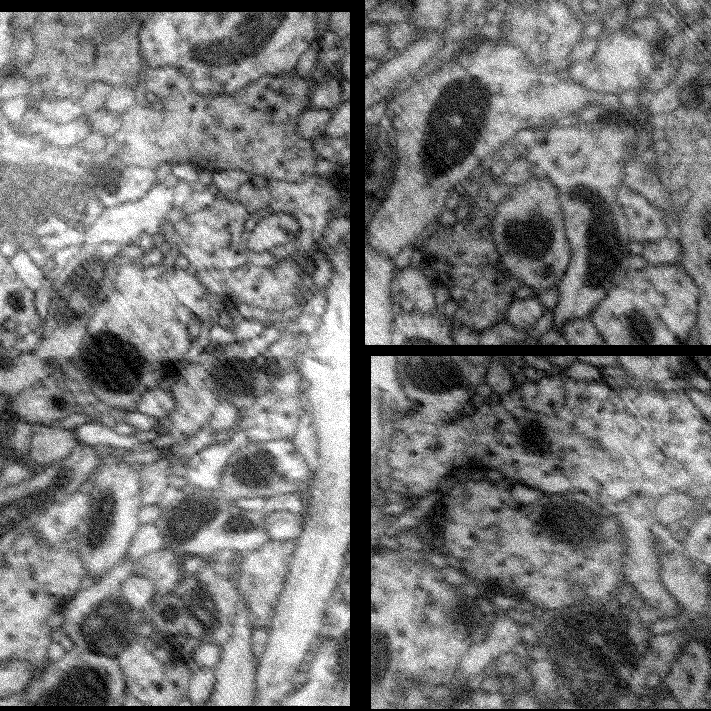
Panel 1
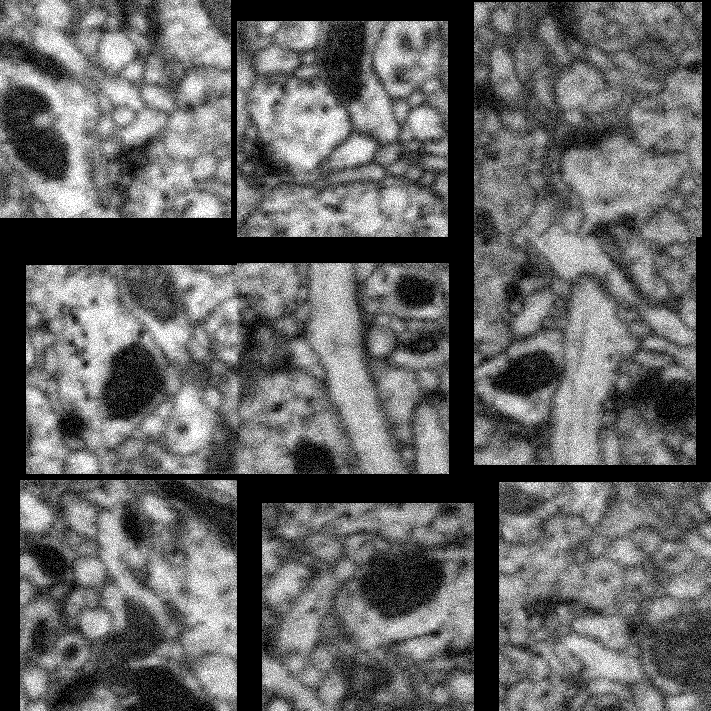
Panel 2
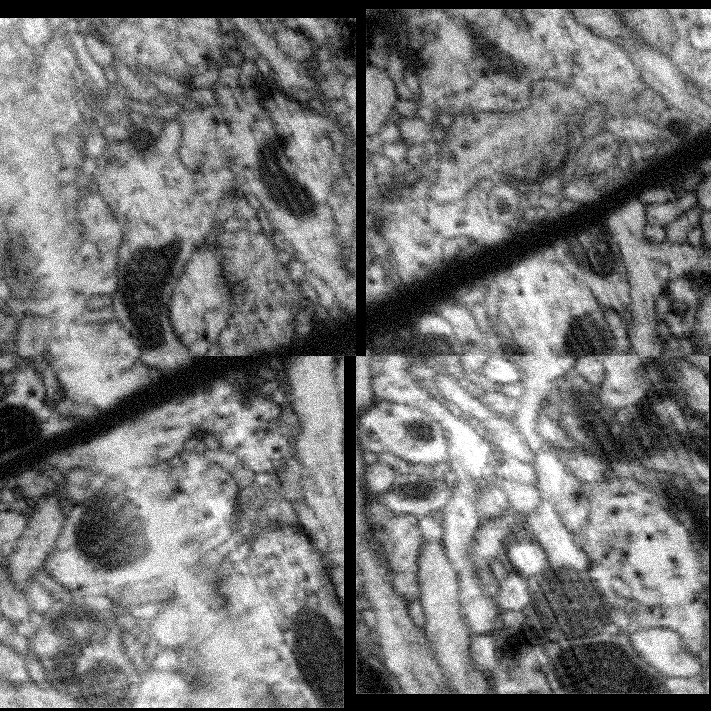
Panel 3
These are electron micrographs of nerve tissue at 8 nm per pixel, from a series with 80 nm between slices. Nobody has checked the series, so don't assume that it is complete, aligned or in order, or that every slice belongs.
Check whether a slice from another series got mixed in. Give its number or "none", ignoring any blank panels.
none

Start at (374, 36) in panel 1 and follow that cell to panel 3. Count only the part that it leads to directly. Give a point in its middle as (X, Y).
(376, 88)

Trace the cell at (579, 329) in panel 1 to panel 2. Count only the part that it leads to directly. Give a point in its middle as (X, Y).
(358, 150)

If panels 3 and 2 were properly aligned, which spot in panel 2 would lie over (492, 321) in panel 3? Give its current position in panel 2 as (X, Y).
(55, 401)

